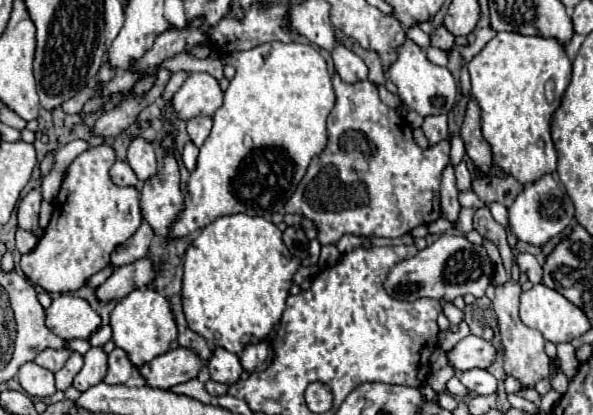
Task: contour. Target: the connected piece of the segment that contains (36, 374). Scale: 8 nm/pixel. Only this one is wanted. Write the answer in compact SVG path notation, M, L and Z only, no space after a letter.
M26 362L20 370L18 370L18 378L22 388L26 390L26 394L30 396L38 396L38 398L48 398L56 392L54 386L54 374L34 362Z

